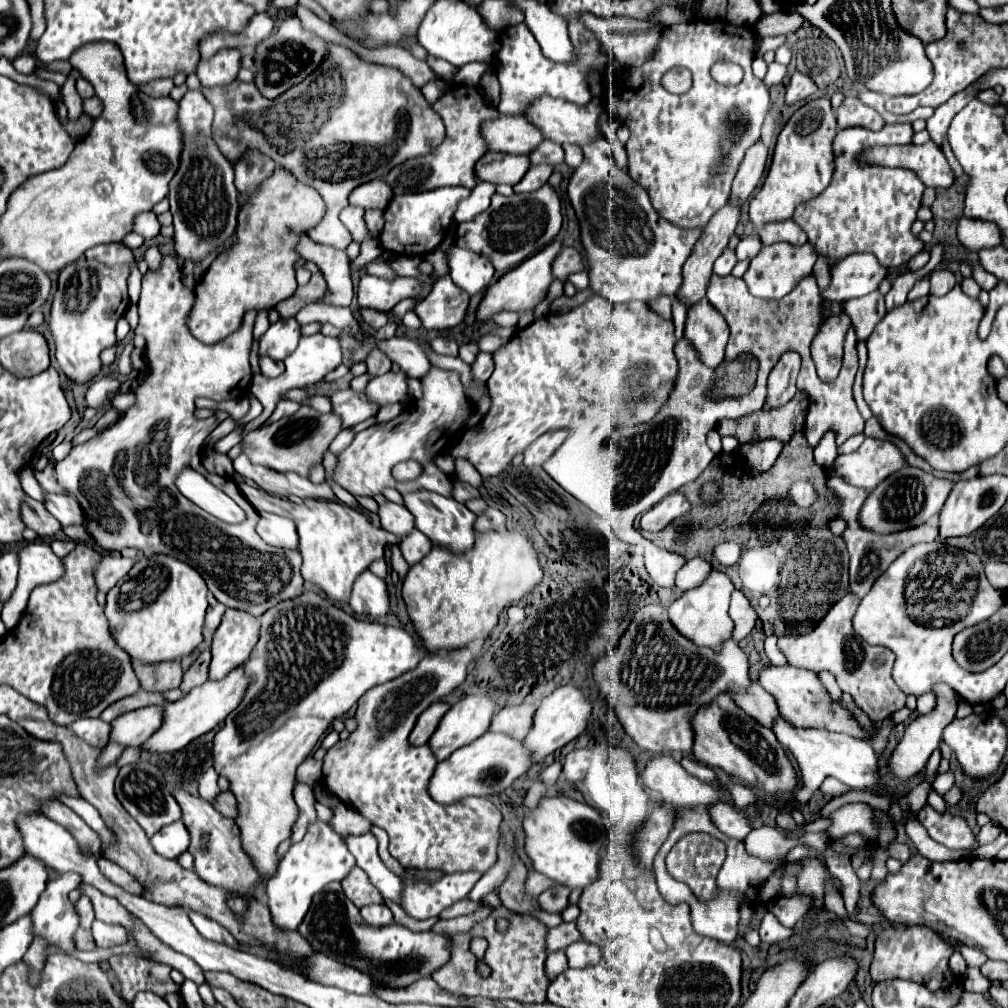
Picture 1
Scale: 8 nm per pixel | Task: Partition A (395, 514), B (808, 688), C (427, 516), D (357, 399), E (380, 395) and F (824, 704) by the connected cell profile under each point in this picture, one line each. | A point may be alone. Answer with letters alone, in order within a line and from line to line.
A
B F
C
D
E

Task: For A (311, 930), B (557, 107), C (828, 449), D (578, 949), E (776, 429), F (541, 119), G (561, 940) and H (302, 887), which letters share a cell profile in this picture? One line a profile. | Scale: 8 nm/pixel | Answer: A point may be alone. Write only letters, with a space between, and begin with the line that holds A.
A
B F
C
D
E
G
H

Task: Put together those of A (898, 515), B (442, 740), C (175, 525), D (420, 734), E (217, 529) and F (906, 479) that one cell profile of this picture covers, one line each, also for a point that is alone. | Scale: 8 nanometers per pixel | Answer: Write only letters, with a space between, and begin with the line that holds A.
A F
B
C E
D

